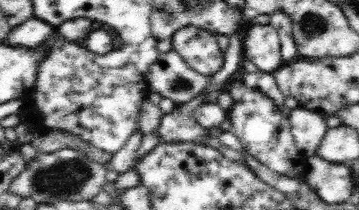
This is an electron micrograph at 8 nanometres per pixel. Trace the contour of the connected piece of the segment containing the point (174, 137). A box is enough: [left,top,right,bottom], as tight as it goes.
[158,91,208,143]

